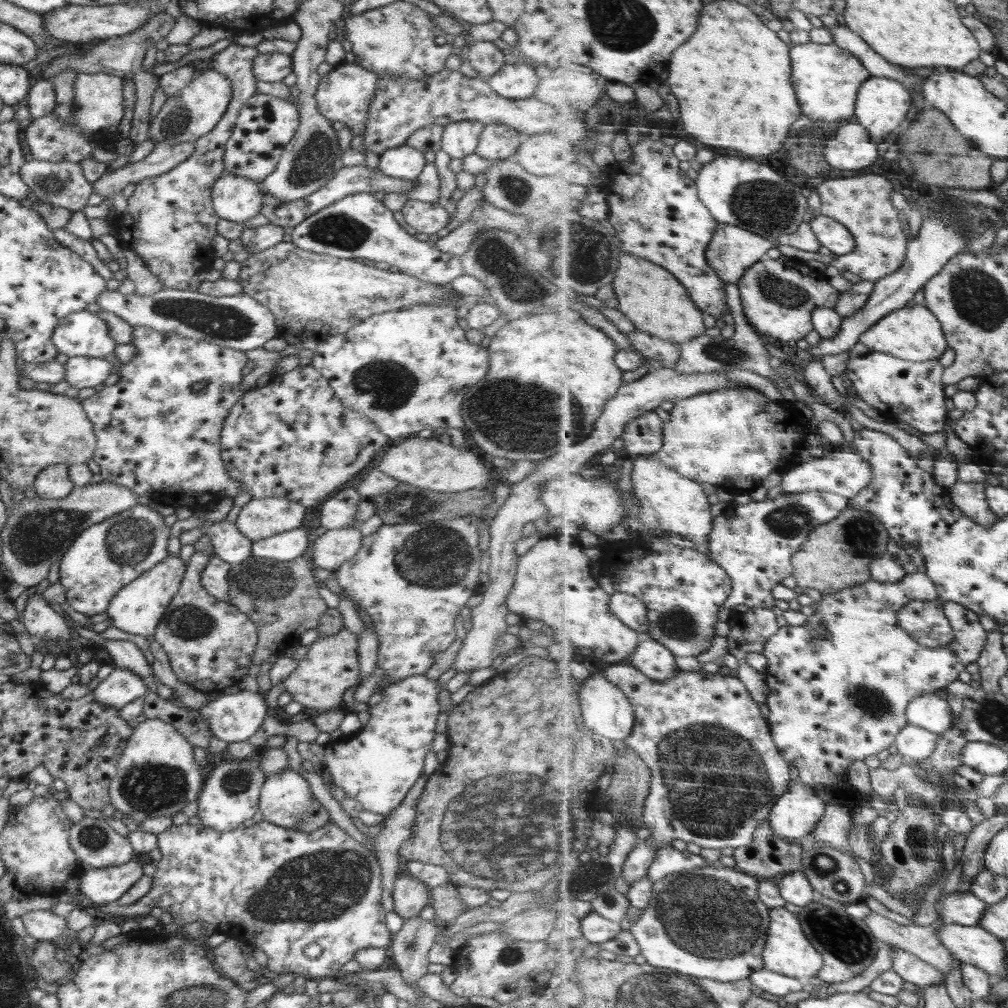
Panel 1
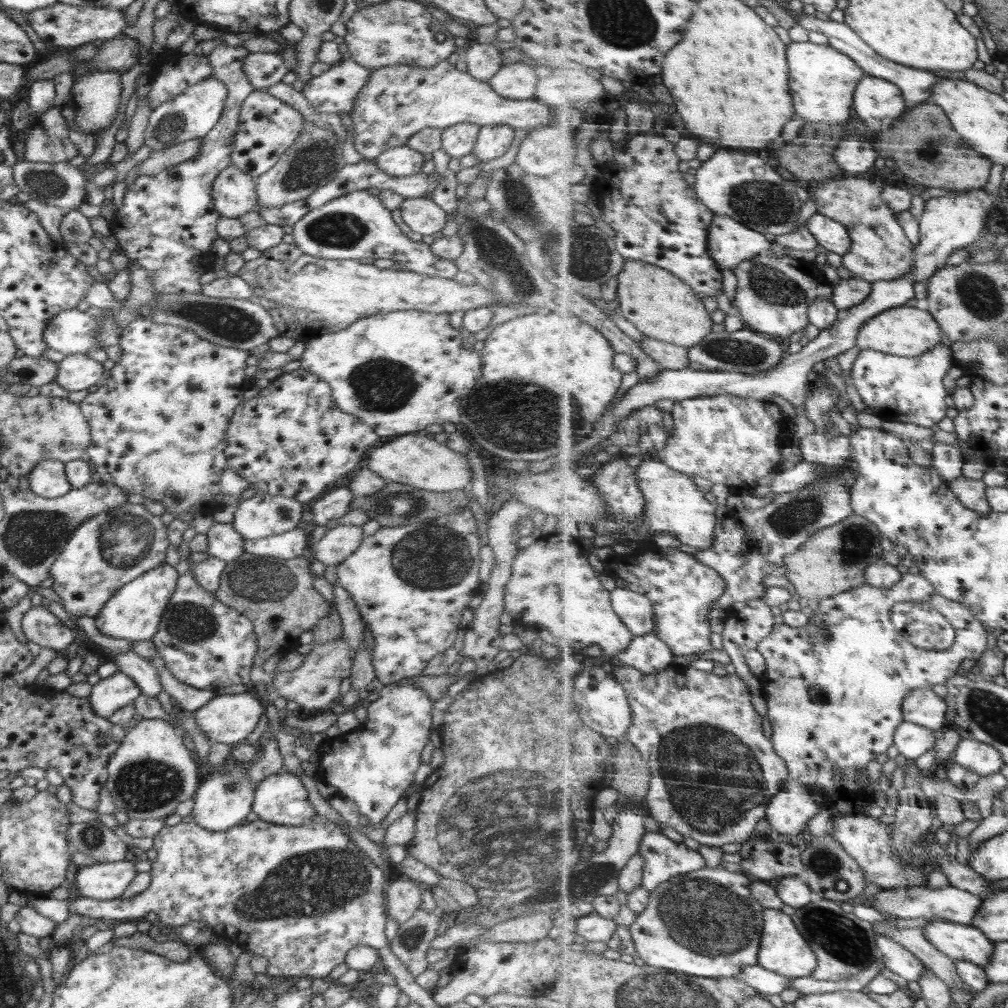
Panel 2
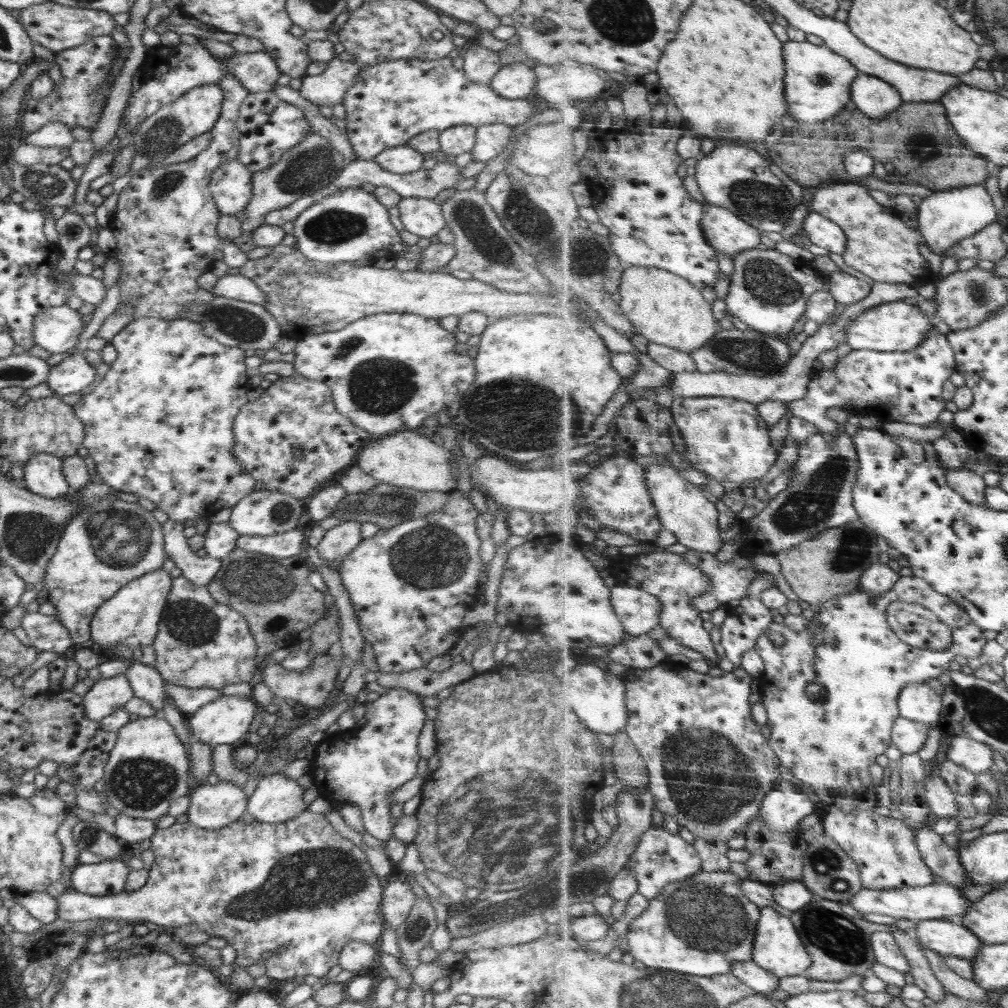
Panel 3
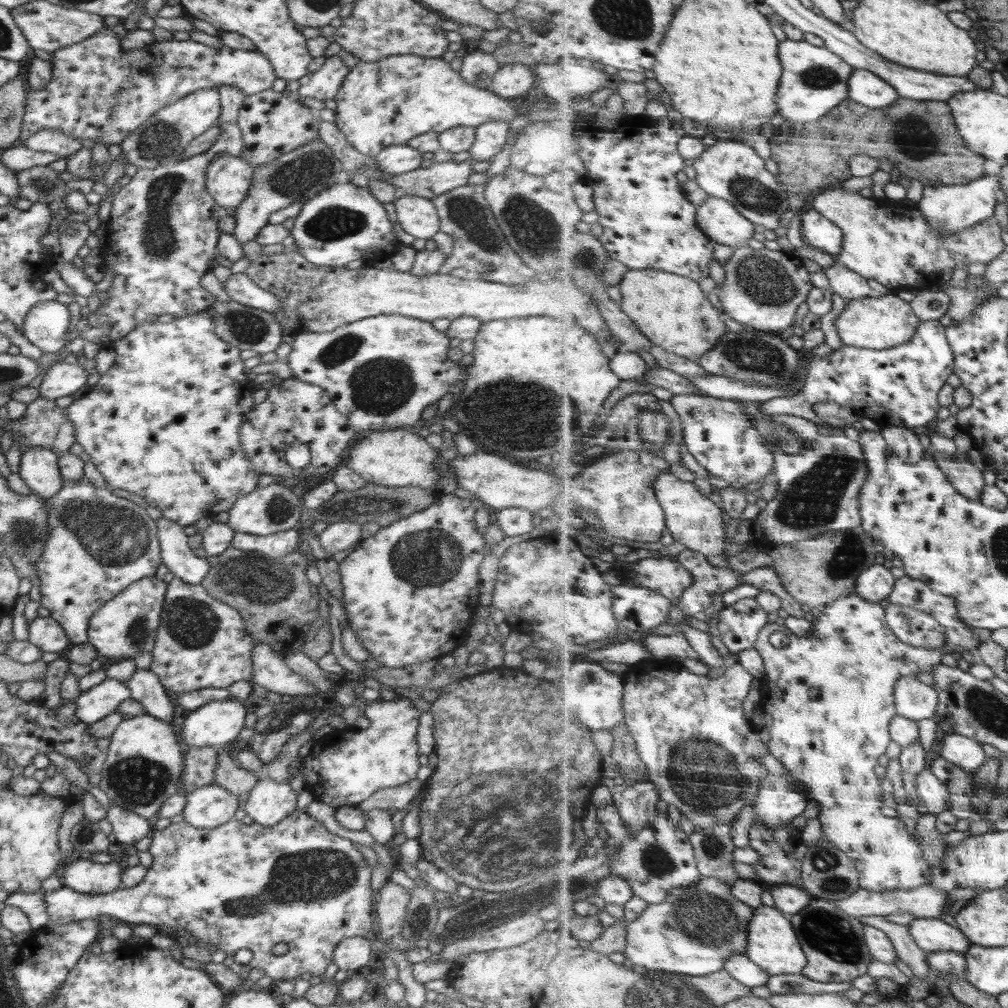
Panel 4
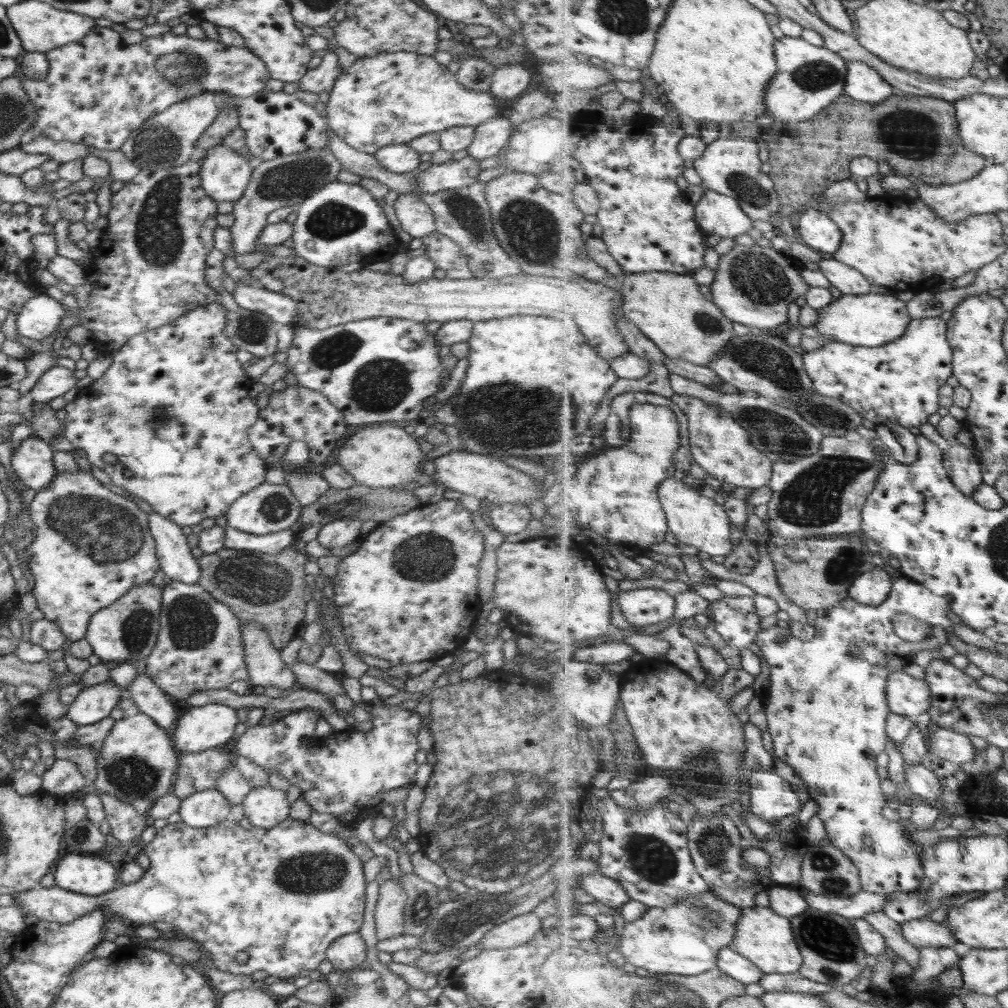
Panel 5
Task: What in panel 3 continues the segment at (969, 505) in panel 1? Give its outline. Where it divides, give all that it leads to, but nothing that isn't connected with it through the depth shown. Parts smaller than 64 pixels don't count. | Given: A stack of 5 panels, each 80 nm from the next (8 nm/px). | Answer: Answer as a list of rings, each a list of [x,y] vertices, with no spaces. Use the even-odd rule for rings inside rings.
[[[966,465],[962,470],[948,472],[949,483],[972,504],[987,506],[987,488],[984,476],[976,474]]]

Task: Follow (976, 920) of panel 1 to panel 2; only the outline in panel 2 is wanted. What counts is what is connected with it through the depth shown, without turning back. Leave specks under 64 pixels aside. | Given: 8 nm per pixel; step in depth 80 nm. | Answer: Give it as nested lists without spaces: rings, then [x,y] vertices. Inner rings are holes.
[[[953,885],[938,890],[930,890],[926,886],[882,889],[875,894],[874,898],[875,901],[872,904],[864,894],[858,902],[897,915],[899,918],[943,918],[946,921],[969,925],[973,924],[982,903],[985,902],[980,895],[961,890]]]

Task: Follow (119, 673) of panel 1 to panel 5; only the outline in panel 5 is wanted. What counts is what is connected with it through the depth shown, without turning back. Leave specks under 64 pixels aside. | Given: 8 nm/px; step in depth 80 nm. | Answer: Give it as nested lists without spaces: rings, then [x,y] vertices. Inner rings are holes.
[[[106,682],[82,688],[66,715],[78,725],[94,724],[108,717],[112,709],[122,700],[124,689],[115,682]]]

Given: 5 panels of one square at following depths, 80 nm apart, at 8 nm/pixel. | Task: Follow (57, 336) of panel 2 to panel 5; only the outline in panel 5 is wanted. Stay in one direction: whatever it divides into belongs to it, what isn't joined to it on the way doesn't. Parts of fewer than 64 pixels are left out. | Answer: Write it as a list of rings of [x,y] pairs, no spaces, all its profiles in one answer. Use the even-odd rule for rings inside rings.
[[[46,293],[33,296],[23,304],[18,313],[18,333],[22,337],[43,342],[60,328],[64,316],[64,305],[60,301]]]

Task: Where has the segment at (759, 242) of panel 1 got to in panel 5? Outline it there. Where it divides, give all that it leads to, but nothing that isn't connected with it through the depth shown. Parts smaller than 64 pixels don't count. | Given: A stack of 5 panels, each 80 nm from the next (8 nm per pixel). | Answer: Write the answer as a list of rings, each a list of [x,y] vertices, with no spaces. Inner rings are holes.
[[[706,189],[697,204],[697,221],[706,233],[716,233],[724,239],[735,239],[754,226],[754,219],[736,198],[712,189]]]

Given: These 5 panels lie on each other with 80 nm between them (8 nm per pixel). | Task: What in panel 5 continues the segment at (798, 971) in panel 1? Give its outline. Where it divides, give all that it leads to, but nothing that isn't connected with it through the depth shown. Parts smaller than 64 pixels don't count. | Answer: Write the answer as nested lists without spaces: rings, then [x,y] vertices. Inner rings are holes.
[[[771,906],[745,909],[737,934],[734,949],[768,974],[798,972],[805,963],[802,950],[798,946],[793,920],[778,914]]]

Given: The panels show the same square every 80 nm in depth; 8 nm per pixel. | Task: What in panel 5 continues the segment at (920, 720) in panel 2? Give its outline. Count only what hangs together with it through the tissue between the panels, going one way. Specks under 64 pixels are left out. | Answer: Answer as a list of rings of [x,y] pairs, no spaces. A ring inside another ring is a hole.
[[[896,671],[890,675],[888,689],[889,705],[896,714],[915,718],[933,708],[933,689],[924,679]]]

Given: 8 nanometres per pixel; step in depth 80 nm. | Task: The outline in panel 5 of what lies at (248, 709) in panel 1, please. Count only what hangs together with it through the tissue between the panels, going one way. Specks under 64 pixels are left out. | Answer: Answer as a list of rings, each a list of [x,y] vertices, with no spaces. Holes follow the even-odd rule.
[[[225,704],[190,707],[170,731],[173,747],[183,754],[227,745],[238,724],[236,708]]]

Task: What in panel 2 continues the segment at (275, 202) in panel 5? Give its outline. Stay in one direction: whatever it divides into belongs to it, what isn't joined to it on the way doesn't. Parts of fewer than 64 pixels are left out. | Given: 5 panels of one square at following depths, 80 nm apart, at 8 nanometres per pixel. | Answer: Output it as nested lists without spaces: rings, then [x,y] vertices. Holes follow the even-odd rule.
[[[308,121],[302,124],[302,128],[298,138],[286,149],[277,163],[255,179],[256,211],[259,212],[263,206],[279,207],[310,196],[318,187],[334,180],[339,170],[346,164],[342,157],[342,143],[334,131],[316,127]]]

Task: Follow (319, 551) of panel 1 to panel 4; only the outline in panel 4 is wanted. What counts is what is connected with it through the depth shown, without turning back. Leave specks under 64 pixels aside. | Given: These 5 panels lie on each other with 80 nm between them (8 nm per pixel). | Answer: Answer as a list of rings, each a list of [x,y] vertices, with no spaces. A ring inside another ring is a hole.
[[[340,521],[329,523],[323,532],[319,534],[319,541],[332,556],[336,552],[342,552],[361,540],[361,525],[354,521]]]

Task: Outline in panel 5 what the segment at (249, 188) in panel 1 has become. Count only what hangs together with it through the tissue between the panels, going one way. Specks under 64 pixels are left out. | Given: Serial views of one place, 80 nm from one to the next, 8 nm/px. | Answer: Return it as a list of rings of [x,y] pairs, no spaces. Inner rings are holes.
[[[220,144],[201,155],[201,187],[218,202],[226,200],[235,203],[250,182],[253,163]]]

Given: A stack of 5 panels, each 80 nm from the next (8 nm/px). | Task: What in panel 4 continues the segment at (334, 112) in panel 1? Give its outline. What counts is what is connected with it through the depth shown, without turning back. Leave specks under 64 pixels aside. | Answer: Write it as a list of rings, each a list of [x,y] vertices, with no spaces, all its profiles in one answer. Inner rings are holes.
[[[326,57],[320,70],[309,72],[308,75],[298,80],[300,86],[297,94],[323,101],[327,98],[333,99],[350,69],[350,66],[342,63],[340,57]]]

